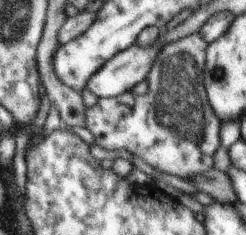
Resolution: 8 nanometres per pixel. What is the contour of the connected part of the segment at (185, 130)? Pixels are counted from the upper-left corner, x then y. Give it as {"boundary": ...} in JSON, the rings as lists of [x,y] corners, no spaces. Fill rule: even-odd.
{"boundary":[[[196,33],[167,44],[148,73],[149,92],[136,95],[128,91],[117,97],[100,97],[94,106],[85,108],[85,127],[92,132],[95,144],[106,150],[128,150],[161,172],[192,179],[213,168],[212,156],[220,146],[221,122],[212,110],[205,91],[203,68],[206,49],[210,43]]]}

